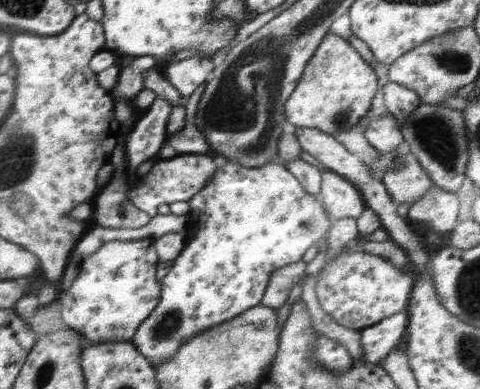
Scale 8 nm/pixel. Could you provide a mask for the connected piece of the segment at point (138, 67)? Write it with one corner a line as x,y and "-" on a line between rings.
149,55
134,57
129,66
120,69
117,82
110,90
112,98
117,96
128,103
133,96
139,94
145,88
142,74
152,69
158,60

